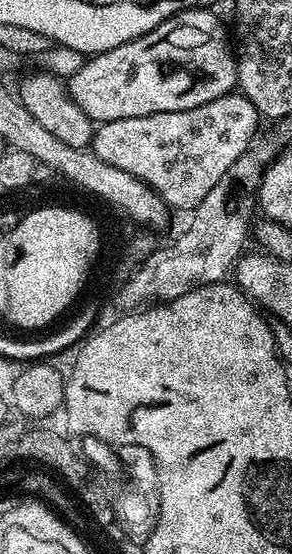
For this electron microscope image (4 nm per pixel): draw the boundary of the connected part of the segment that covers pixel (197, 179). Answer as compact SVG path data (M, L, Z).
M235 91L225 93L220 99L212 99L212 103L200 103L200 107L192 107L188 111L160 111L156 115L101 122L94 130L92 151L104 163L120 167L120 171L128 171L128 175L152 187L171 210L193 211L200 199L204 199L204 195L208 195L208 191L220 183L224 171L228 171L228 167L232 167L232 163L236 163L236 159L240 159L240 155L250 148L255 140L258 121L258 108L241 92Z

